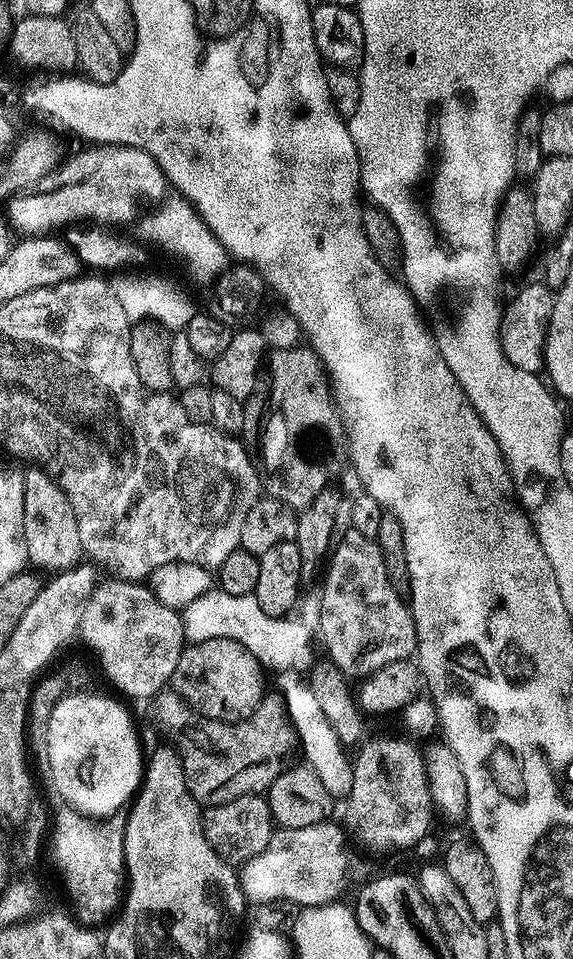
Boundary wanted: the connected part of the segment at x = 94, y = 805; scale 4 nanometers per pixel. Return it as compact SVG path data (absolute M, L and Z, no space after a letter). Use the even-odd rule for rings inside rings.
M79 692L62 697L50 714L48 772L56 787L55 795L71 808L84 816L109 816L121 811L142 783L140 740L131 714L119 704L119 699Z

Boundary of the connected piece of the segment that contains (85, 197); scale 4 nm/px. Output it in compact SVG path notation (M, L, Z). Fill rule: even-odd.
M84 146L77 156L67 160L68 157L57 167L54 173L56 185L53 188L45 192L24 190L7 198L6 224L13 233L24 232L20 234L35 238L41 234L55 233L55 228L76 224L79 220L93 220L96 224L128 224L133 219L133 223L141 211L140 203L151 205L158 202L170 188L158 162L154 162L146 150L134 146Z

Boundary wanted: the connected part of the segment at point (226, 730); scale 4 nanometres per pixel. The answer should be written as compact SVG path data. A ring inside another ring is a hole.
M168 686L152 697L150 707L157 726L164 731L164 736L168 739L165 741L175 749L180 758L190 794L201 806L206 806L206 794L210 794L214 788L218 788L222 782L226 782L226 778L234 776L246 764L254 764L258 760L272 760L274 770L286 768L290 762L282 760L285 758L286 750L295 753L298 748L298 740L288 740L288 744L280 740L280 744L276 744L276 736L268 736L272 728L280 728L280 736L284 736L284 732L288 732L288 727L292 725L285 698L280 694L266 694L260 699L260 704L254 710L255 716L264 716L264 724L260 724L260 728L256 728L256 724L252 724L250 718L245 719L248 724L243 720L236 724L227 724L221 720L206 718L194 711ZM276 752L280 752L280 756L276 756Z

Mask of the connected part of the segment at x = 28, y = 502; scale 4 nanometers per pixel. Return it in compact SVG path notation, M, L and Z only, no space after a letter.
M39 470L24 472L22 526L24 527L28 564L33 569L39 570L41 573L46 572L44 574L57 574L81 563L78 518L64 491L59 488L53 477L47 476L45 472Z

